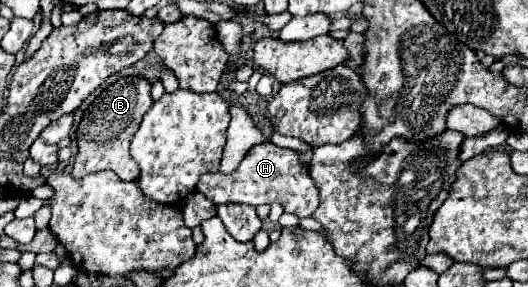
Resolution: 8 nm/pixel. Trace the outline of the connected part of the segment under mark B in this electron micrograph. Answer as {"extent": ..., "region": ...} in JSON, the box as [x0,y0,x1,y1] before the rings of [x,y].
{"extent":[72,77,150,181],"region":[[[120,77],[116,83],[108,85],[102,93],[98,93],[76,127],[78,153],[72,167],[72,177],[82,179],[88,173],[112,169],[122,181],[136,181],[138,165],[130,157],[128,145],[134,133],[138,131],[142,113],[146,113],[150,105],[150,81],[146,77]]]}

